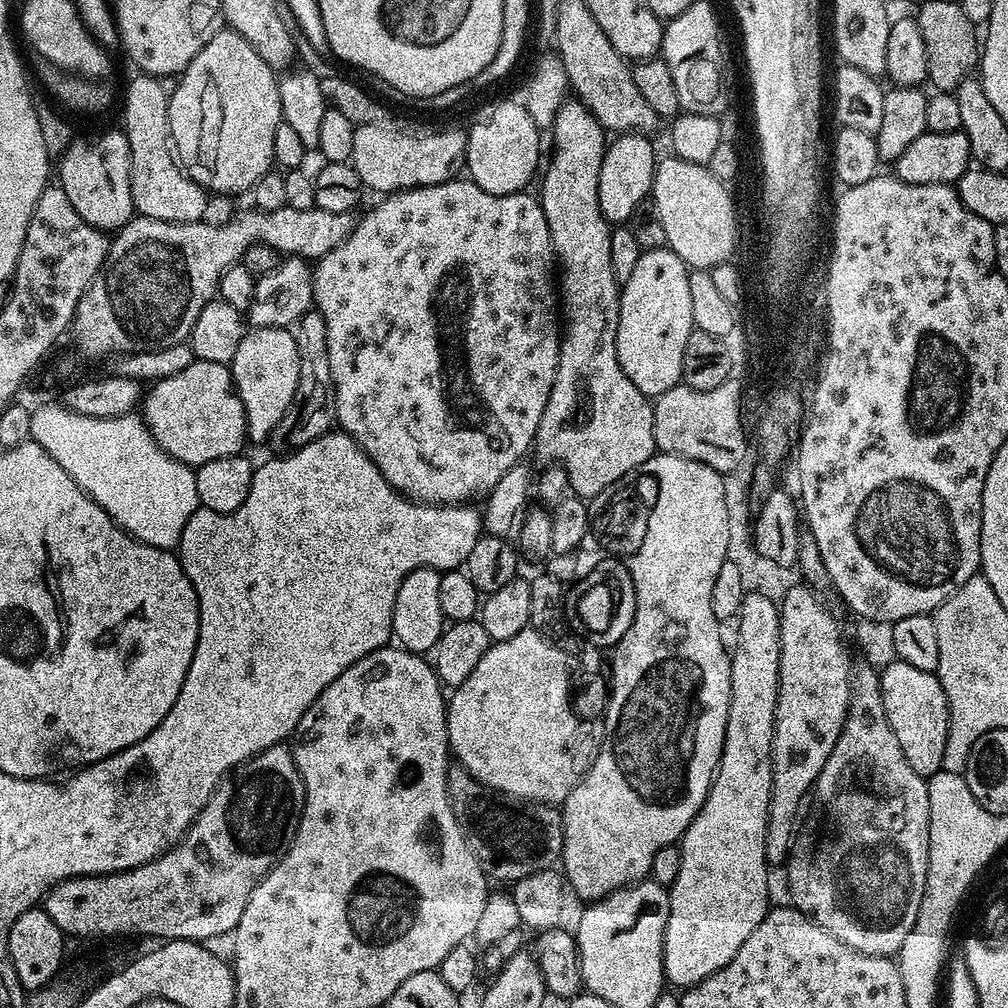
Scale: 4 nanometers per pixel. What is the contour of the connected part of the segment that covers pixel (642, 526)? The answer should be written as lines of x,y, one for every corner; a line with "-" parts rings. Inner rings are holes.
652,459
635,472
618,478
602,494
591,497
588,504
588,522
595,543
611,559
620,560
626,570
632,569
632,556
644,552
644,540
648,540
648,528
652,528
652,516
656,516
656,504
660,504
660,476
652,472

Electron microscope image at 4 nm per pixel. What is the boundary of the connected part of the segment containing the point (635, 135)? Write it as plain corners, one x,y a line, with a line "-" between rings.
638,131
625,132
615,139
604,149
601,173
598,174
598,206
609,225
620,226
631,221
637,206
649,199
658,155
655,146
648,141
649,137

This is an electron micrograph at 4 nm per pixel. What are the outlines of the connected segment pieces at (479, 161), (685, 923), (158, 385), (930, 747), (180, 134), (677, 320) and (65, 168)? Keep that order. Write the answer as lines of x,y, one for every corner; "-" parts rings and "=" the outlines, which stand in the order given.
519,99
496,100
480,112
480,117
467,129
468,145
464,155
467,175
490,194
514,194
529,187
532,175
541,167
541,129
527,113
=
747,593
740,604
738,619
735,623
738,626
738,644
730,652
732,661
730,666
730,694
732,697
730,698
730,714
726,718
726,738
722,746
722,758
716,771
716,777
712,779
712,785
702,810
698,810
694,822
690,822
690,826
684,831
684,835
679,841
678,847
682,858
682,866
678,866
678,878
674,878
668,894
670,914
668,915
666,934
664,935
664,978
676,990
692,988
698,982
710,978
710,974
722,970
722,966
726,966
726,962
730,962
730,958
734,958
734,954
738,954
742,942
746,942
746,938
750,938
750,934
754,934
754,926
758,926
758,922
762,922
762,918
770,907
770,901
768,901
768,871
770,871
770,865
764,859
764,843
766,842
768,807
770,806
770,794
772,793
772,731
776,725
776,703
778,702
778,690
780,689
780,610
778,604
771,601
770,598
763,597
762,594
=
196,359
190,366
186,366
186,370
173,374
171,378
157,380
149,388
152,389
149,392
147,389
142,400
142,419
166,455
183,464
199,466
214,462
214,458
239,456
245,451
244,444
246,445
248,435
246,414
242,398
238,398
236,393
236,384
232,380
232,369
229,365
=
893,659
892,664
879,669
880,689
884,692
886,722
906,754
906,762
925,778
942,769
942,754
946,754
946,734
948,733
948,699
942,690
942,682
935,672
918,670
910,662
=
221,30
176,82
168,97
168,134
180,167
209,193
247,193
274,168
274,133
282,123
277,73
246,38
=
649,248
641,251
634,271
620,290
616,357
626,378
630,378
630,382
634,382
634,386
638,386
638,390
642,390
642,394
649,398
660,396
682,380
682,354
686,354
686,338
690,338
694,330
690,314
689,271
688,265
671,248
=
123,131
104,132
89,140
73,139
63,156
59,157
58,164
58,187
66,194
66,198
70,198
70,206
74,206
74,210
78,210
78,215
86,218
90,226
112,234
133,219
130,142
124,137

